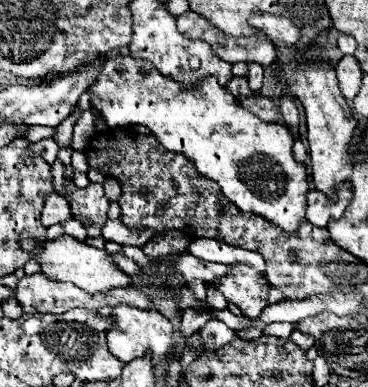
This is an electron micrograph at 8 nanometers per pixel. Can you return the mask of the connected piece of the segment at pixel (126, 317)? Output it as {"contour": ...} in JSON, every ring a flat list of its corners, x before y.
{"contour":[[115,306,111,310,111,316,115,318,115,324,105,334,107,334,107,346,113,356,117,356,123,364,127,364,135,360,135,356,143,356,145,350,153,350,153,362,157,362,157,366,167,362,167,354,173,344,171,340,173,326,165,316,161,316,157,310,147,312,131,306]]}

